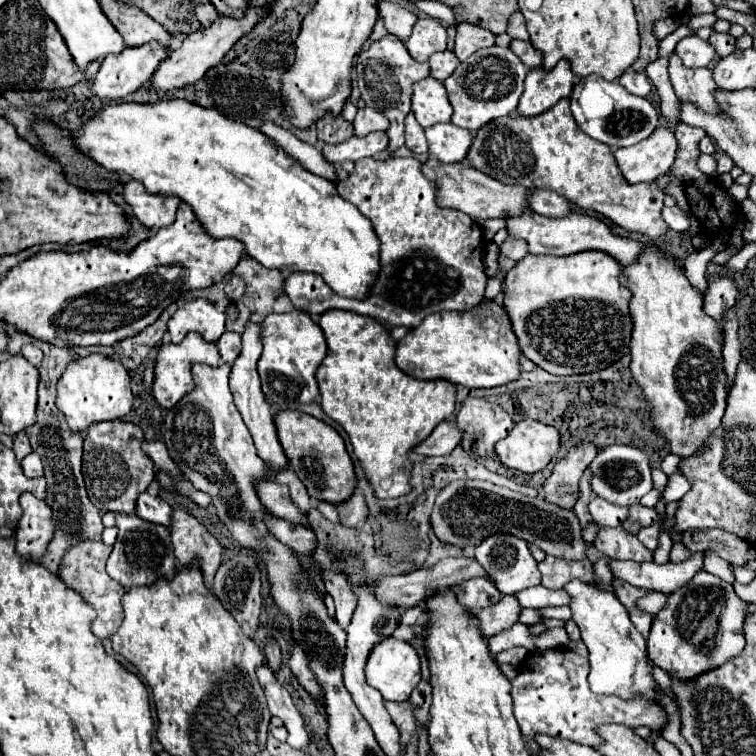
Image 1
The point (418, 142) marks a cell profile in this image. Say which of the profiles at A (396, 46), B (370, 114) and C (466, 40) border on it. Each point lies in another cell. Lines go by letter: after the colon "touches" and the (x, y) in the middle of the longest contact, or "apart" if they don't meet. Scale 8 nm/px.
A: touches (403, 126)
B: apart
C: apart

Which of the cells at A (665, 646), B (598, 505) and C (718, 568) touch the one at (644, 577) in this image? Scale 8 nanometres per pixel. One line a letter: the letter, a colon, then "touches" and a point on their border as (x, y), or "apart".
A: touches (684, 583)
B: apart
C: touches (703, 561)

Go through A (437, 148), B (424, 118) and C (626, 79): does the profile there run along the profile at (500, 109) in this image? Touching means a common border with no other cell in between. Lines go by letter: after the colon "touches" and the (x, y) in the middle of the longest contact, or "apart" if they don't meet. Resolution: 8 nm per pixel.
A: touches (462, 127)
B: touches (448, 100)
C: apart

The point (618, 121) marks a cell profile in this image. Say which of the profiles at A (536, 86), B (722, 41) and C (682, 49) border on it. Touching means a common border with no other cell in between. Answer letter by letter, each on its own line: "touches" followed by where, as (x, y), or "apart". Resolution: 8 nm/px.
A: touches (572, 88)
B: apart
C: apart

